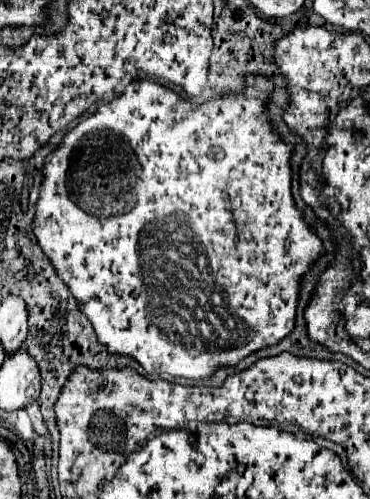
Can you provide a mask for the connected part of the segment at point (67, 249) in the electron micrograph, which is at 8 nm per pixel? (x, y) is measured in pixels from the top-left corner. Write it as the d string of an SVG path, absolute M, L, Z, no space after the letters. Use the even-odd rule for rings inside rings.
M248 74L246 90L238 94L222 94L220 98L214 98L204 104L192 104L180 98L174 90L160 86L153 80L134 79L113 101L100 104L96 112L92 112L90 116L80 120L78 126L66 132L58 148L44 160L42 166L44 180L40 184L40 196L36 202L32 232L42 252L50 258L50 264L54 266L58 278L66 282L70 294L80 304L80 310L92 322L98 342L110 354L132 356L148 374L158 372L174 378L208 380L214 376L218 368L236 366L242 358L262 348L276 346L282 338L286 338L294 330L296 306L300 298L300 282L304 274L310 270L310 266L320 256L324 256L324 244L316 234L316 230L304 222L304 214L296 208L296 202L292 198L290 158L294 146L286 144L280 138L280 134L272 130L266 112L266 104L272 98L272 92L274 92L274 84L270 78L262 74ZM134 84L140 85L132 92Z

